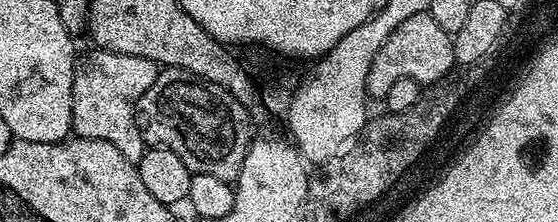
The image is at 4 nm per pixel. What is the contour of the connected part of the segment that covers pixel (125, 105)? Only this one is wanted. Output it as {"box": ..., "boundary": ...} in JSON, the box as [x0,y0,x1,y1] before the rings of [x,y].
{"box":[71,50,160,162],"boundary":[[[106,50],[94,51],[89,53],[84,60],[82,57],[75,65],[73,118],[71,119],[74,135],[85,140],[109,142],[113,146],[117,146],[117,150],[121,150],[121,154],[125,154],[125,158],[138,162],[143,156],[145,145],[143,135],[139,133],[139,123],[135,120],[135,103],[141,98],[141,94],[145,94],[145,90],[149,90],[149,86],[153,86],[153,82],[159,77],[160,65],[154,64],[149,58],[141,58],[140,56],[130,56],[129,54]]]}

